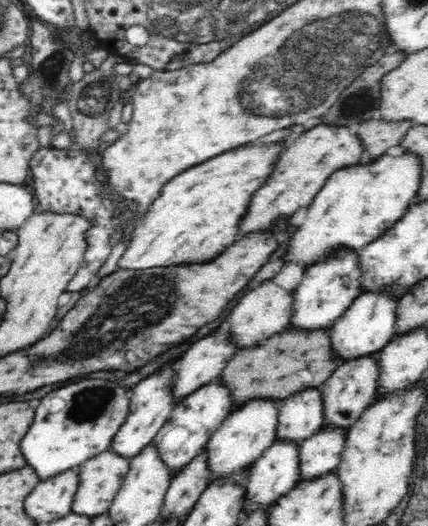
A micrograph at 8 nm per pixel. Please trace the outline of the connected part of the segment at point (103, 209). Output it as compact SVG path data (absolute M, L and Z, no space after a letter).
M47 147L36 150L29 161L29 179L33 194L35 195L40 212L51 211L52 213L71 213L81 215L89 219L91 226L87 229L87 250L84 259L76 271L75 277L68 282L66 291L58 297L57 307L62 307L69 302L72 291L82 291L92 286L95 275L104 265L112 245L110 245L110 233L115 231L116 209L112 200L104 197L107 187L96 179L96 169L92 161L87 157L87 152L82 149L58 149Z

